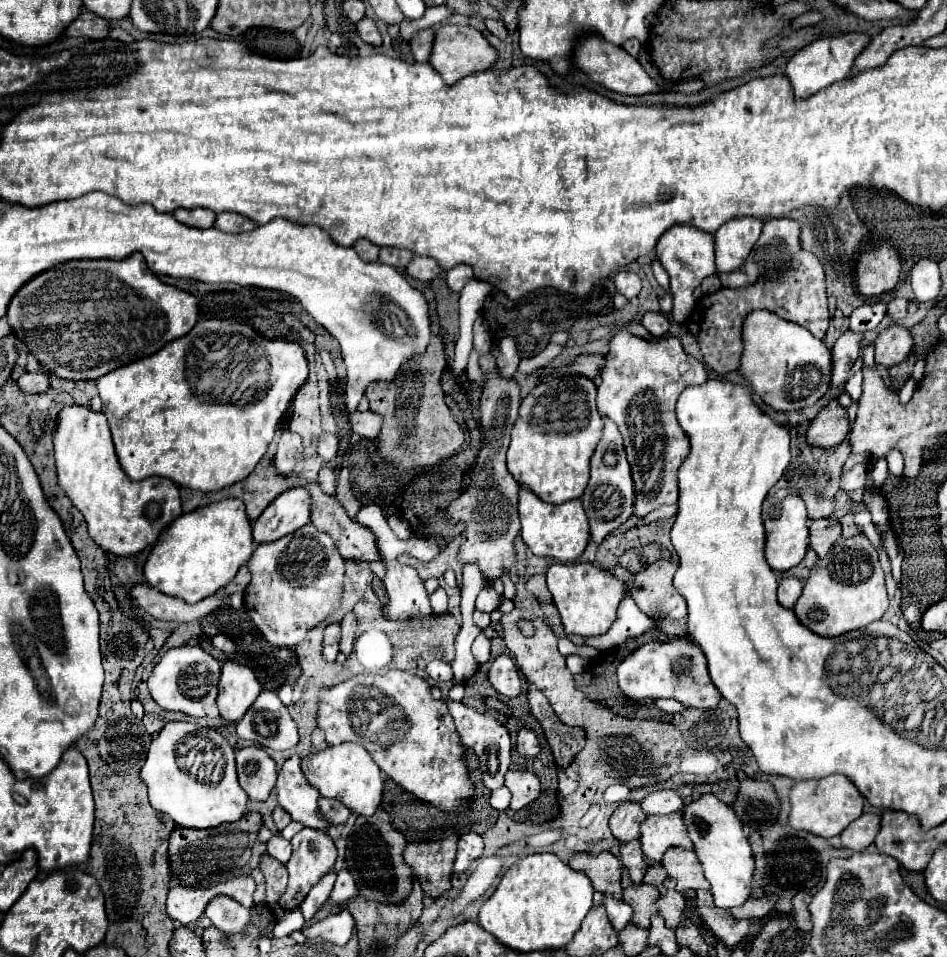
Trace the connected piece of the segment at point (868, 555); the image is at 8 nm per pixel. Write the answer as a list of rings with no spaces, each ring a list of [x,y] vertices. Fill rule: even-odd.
[[[853,536],[849,540],[840,538],[825,558],[817,560],[793,610],[799,622],[811,632],[819,636],[841,636],[849,630],[859,630],[881,620],[887,606],[889,602],[879,554],[865,536]]]

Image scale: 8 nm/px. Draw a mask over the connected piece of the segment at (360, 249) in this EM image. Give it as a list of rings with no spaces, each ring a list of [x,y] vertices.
[[[357,240],[357,242],[353,244],[353,248],[355,248],[357,254],[361,256],[361,260],[365,260],[365,262],[375,262],[375,260],[377,260],[379,246],[375,246],[373,242],[369,242],[369,240]]]

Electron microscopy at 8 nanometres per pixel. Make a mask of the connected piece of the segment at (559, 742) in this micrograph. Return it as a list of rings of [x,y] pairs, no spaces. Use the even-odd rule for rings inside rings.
[[[527,680],[527,700],[531,706],[531,714],[539,720],[539,724],[545,732],[545,738],[553,750],[557,766],[567,768],[571,764],[571,760],[585,746],[585,732],[575,726],[565,726],[555,716],[547,696],[531,680]]]

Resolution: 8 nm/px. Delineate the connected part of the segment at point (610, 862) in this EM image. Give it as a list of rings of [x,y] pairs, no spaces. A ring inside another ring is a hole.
[[[579,852],[571,856],[569,866],[573,870],[585,872],[597,892],[605,892],[615,898],[621,898],[623,892],[619,886],[621,862],[611,852],[601,852],[599,856],[589,856],[587,852]]]

